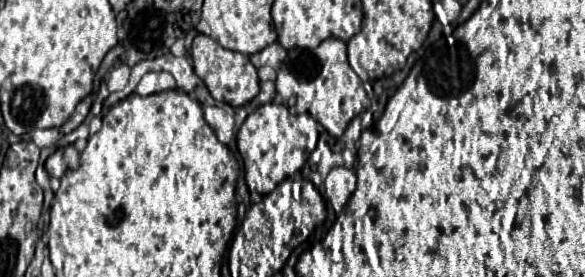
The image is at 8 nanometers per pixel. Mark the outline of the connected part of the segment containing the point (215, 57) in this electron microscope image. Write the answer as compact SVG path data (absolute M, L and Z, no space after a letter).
M199 33L193 39L191 59L193 59L193 69L195 69L197 77L203 79L203 83L207 85L207 89L215 101L223 101L233 107L239 107L239 105L249 103L259 93L257 69L253 67L253 63L249 61L247 55L229 51L229 49L221 47L219 43L215 43L211 37Z

